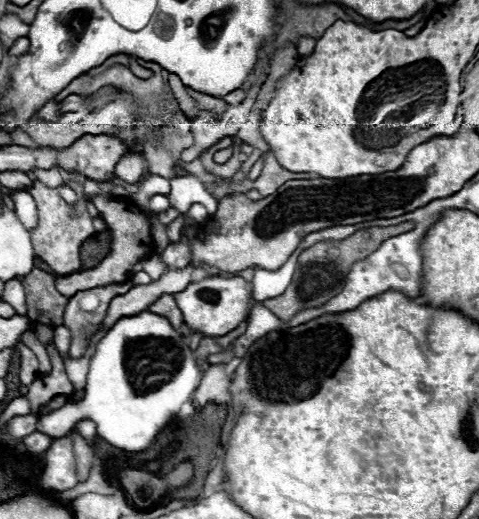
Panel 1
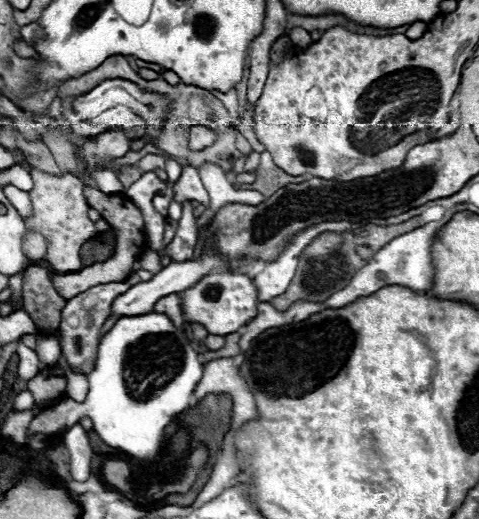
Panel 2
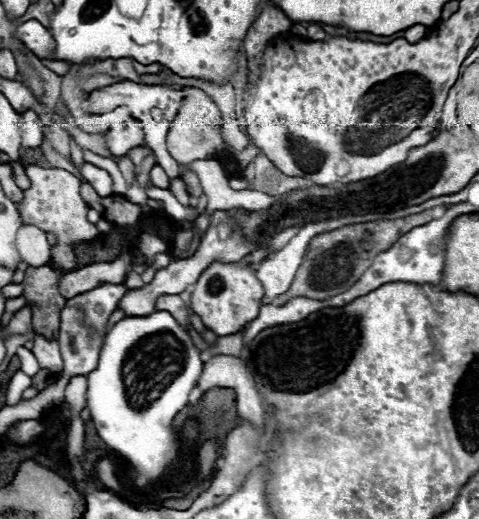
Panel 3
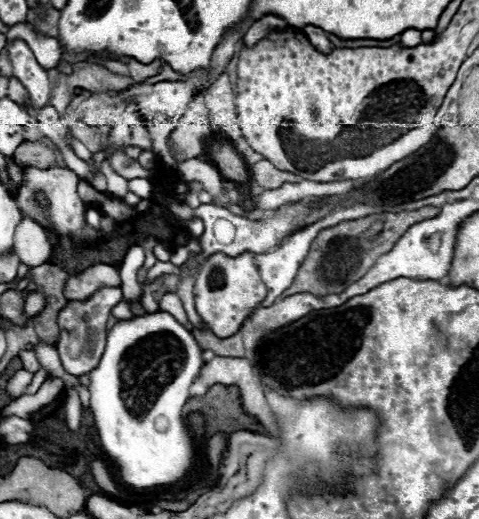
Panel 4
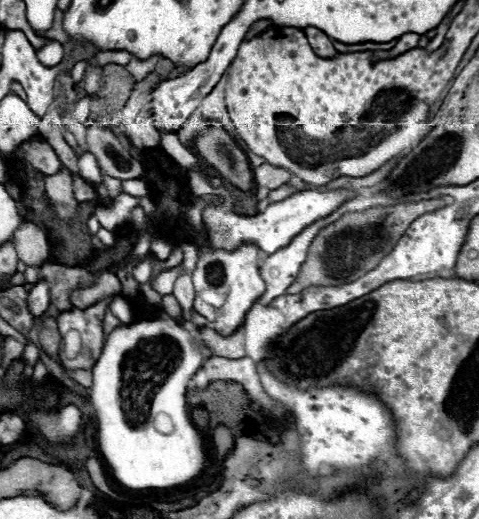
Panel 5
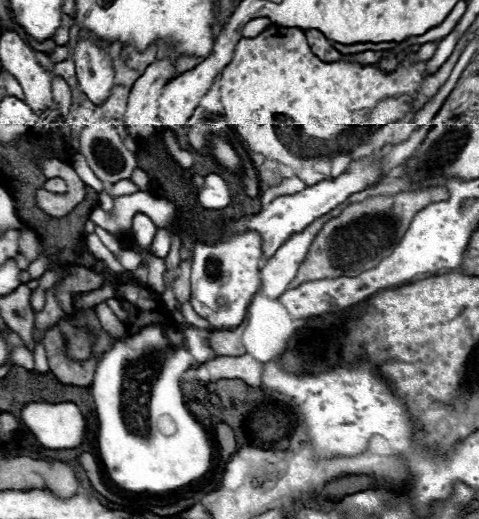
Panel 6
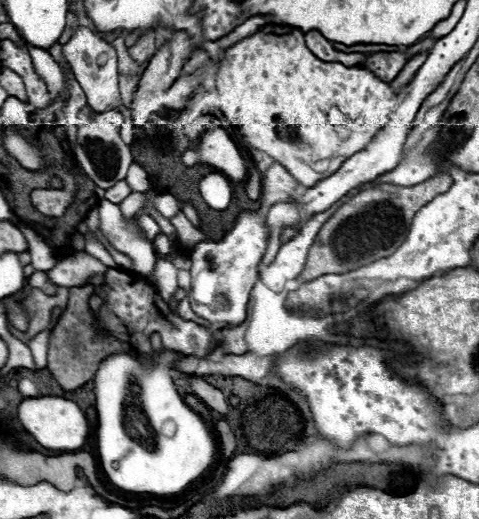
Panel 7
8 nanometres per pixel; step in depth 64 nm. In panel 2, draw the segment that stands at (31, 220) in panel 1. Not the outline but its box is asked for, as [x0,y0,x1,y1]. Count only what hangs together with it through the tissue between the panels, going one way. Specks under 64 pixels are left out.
[4,184,32,218]

